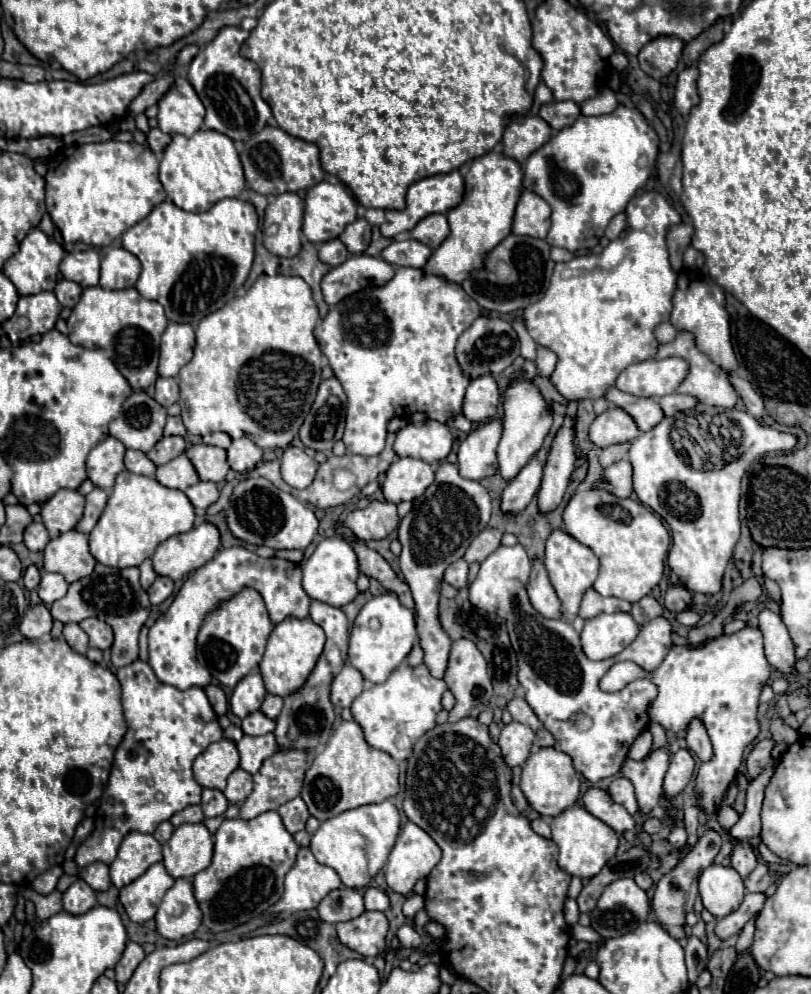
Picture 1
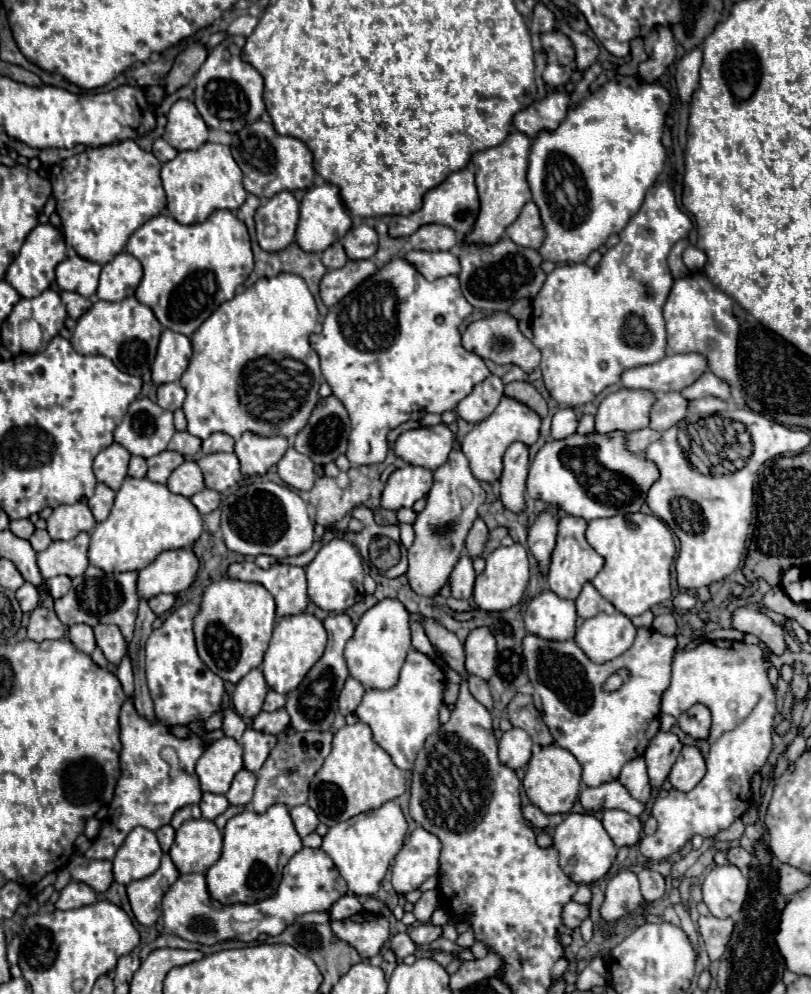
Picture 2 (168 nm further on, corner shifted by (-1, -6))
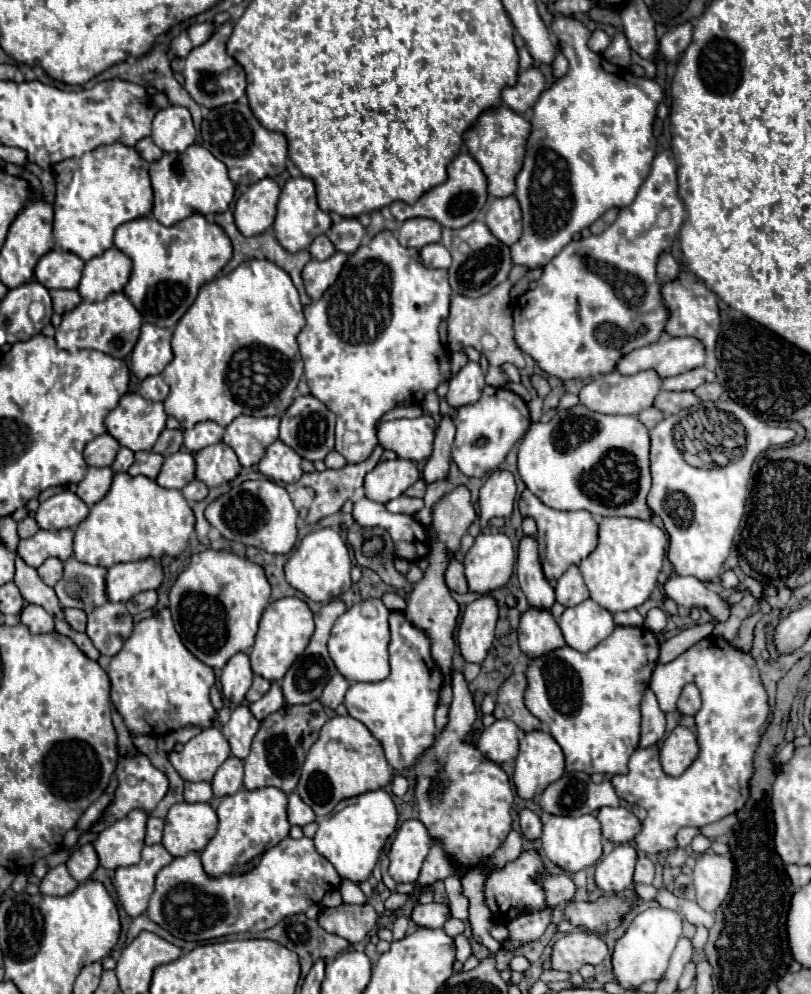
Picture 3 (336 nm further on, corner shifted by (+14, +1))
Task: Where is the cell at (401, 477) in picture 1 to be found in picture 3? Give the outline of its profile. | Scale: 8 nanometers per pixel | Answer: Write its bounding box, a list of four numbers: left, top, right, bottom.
[365,458,421,504]

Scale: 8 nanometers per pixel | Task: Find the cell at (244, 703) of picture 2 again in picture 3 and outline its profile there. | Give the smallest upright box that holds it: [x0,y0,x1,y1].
[219,654,253,706]

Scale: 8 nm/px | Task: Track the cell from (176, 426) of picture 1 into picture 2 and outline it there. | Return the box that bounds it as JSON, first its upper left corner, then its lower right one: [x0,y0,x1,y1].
[168,431,202,455]

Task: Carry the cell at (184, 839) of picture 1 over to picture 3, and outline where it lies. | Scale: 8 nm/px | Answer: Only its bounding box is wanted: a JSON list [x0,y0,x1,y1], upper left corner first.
[163,804,217,858]

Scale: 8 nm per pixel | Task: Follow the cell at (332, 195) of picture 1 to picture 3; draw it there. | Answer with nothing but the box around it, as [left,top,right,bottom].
[273,176,331,252]

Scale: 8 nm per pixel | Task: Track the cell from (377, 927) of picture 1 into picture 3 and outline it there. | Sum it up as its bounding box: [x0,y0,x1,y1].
[317,904,377,944]

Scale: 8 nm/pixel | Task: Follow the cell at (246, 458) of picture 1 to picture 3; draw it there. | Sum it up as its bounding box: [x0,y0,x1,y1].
[223,416,279,468]

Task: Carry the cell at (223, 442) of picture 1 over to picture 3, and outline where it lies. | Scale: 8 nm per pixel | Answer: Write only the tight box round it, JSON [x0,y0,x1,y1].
[183,422,225,454]

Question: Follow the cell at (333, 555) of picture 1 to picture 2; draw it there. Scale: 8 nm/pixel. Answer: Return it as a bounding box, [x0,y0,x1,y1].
[306,539,364,613]

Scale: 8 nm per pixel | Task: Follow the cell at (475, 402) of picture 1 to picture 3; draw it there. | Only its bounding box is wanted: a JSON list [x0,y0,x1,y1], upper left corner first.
[447,362,485,408]

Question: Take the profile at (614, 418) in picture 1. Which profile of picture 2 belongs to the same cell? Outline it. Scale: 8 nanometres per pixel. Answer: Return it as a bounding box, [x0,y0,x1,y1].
[596,389,656,433]

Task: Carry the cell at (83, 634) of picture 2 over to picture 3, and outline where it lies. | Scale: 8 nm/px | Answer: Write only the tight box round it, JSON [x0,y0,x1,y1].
[65,608,87,632]

